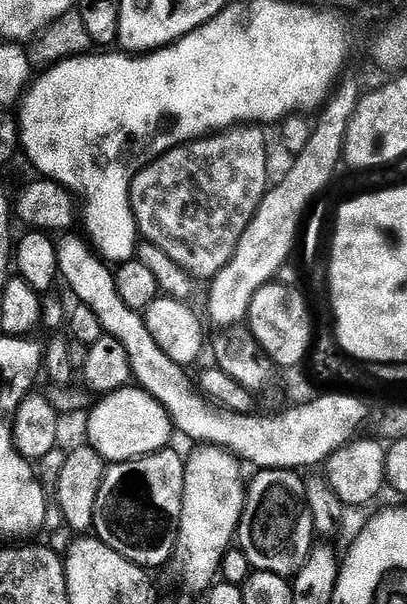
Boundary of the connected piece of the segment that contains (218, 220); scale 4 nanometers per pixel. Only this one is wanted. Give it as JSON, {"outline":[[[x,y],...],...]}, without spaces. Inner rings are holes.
{"outline":[[[234,125],[184,143],[166,151],[159,159],[153,159],[132,181],[130,204],[139,236],[156,245],[156,249],[168,253],[168,257],[172,257],[172,261],[193,275],[195,280],[209,281],[224,269],[224,265],[228,265],[232,253],[236,253],[240,237],[244,237],[244,229],[248,229],[256,209],[266,196],[266,170],[270,167],[270,155],[266,152],[266,135],[261,130],[263,128],[258,125]]]}

